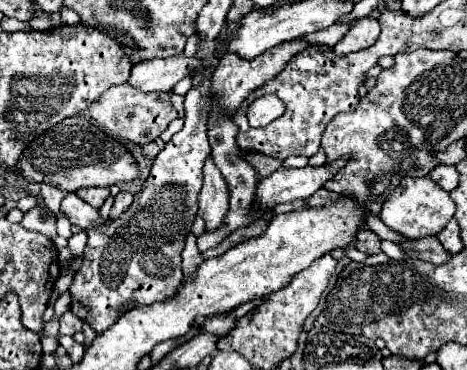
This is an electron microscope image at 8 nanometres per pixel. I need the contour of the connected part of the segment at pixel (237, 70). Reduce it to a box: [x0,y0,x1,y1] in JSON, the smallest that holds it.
[212,39,332,113]

